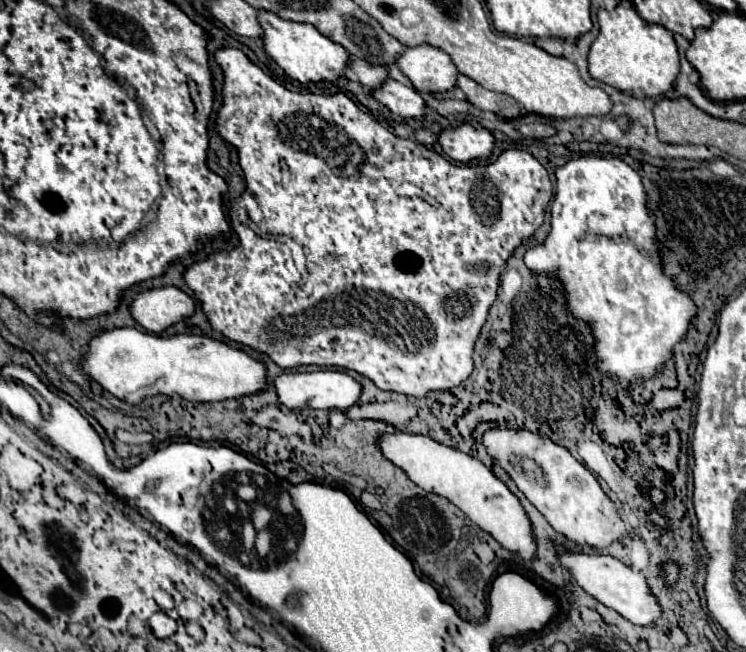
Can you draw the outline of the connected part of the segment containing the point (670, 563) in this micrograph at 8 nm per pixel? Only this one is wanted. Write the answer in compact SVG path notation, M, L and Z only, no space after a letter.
M667 560L667 562L663 562L663 564L659 566L659 570L661 570L661 574L663 574L663 580L665 580L669 586L673 586L673 584L679 580L681 570L679 570L679 566L677 566L675 560Z

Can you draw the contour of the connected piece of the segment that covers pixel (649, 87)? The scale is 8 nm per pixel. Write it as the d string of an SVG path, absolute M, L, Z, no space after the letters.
M621 4L611 12L600 9L597 18L599 36L589 50L589 74L593 78L635 98L659 98L673 90L679 74L679 50L667 28L645 22L633 6Z

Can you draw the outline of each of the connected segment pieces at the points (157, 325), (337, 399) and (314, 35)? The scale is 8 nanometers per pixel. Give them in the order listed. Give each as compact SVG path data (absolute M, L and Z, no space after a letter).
M165 286L139 294L131 304L133 318L147 330L161 334L175 326L179 320L191 318L195 314L195 298L179 288Z
M319 370L319 372L311 372L311 374L283 374L279 378L275 378L275 388L279 394L281 404L285 404L287 408L317 408L317 410L325 410L325 408L337 408L337 410L347 410L353 404L359 402L361 390L363 386L351 378L345 372L339 370Z
M259 10L259 22L265 30L265 52L287 72L287 76L299 80L301 84L337 82L345 76L345 70L351 64L351 54L347 54L347 50L343 50L337 42L323 36L315 26L281 20L277 14L267 10Z

